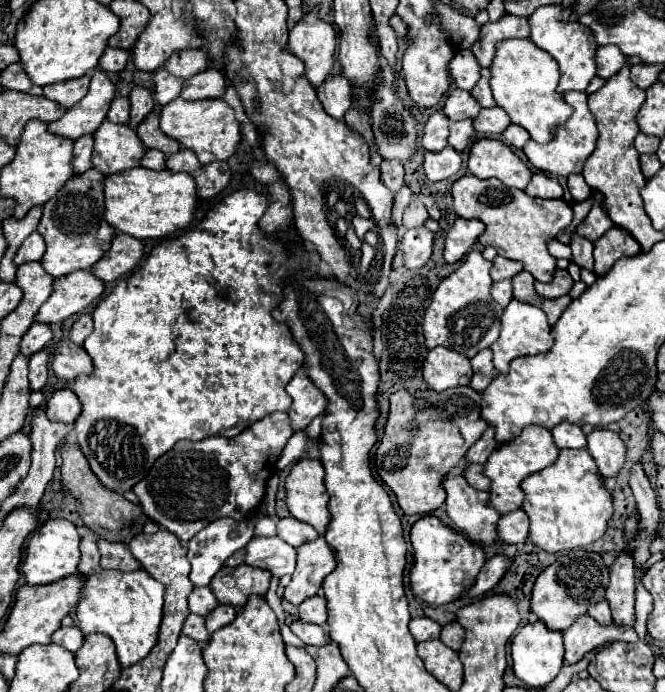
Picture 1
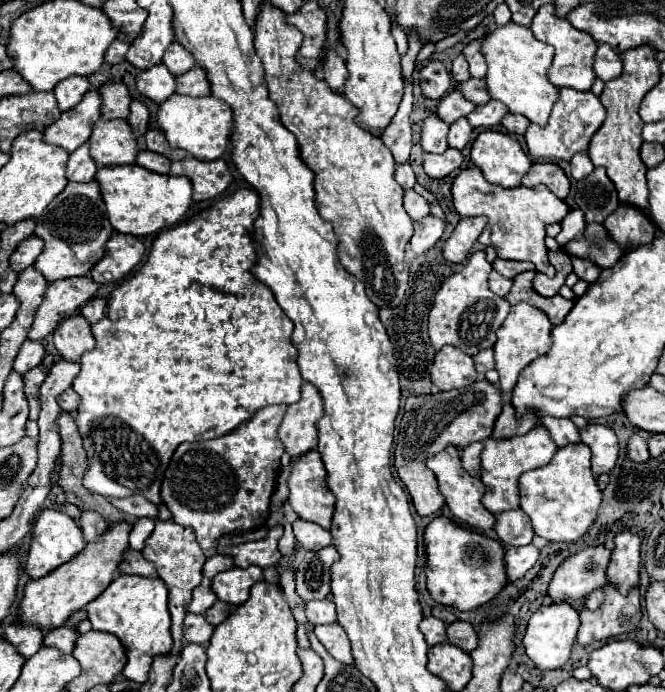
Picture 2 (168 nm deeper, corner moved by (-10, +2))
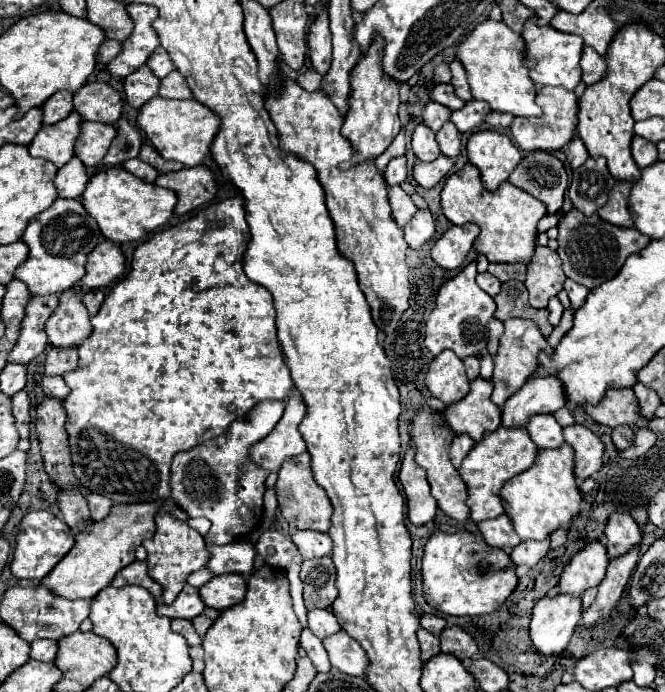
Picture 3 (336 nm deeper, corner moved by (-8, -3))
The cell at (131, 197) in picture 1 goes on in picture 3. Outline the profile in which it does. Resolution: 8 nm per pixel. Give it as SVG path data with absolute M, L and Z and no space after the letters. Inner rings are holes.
M129 159L123 163L123 167L107 167L105 171L95 173L81 195L81 203L85 205L87 213L97 221L103 237L113 243L139 241L143 239L143 235L153 233L157 227L167 223L177 203L173 191L153 185L153 181L157 179L157 169L143 163L141 159Z

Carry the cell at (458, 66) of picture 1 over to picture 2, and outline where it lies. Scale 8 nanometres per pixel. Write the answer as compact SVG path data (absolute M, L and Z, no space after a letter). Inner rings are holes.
M459 54L459 56L453 60L451 76L453 76L457 82L465 82L465 80L471 78L471 74L469 74L469 66L467 66L467 58L465 58L463 54Z

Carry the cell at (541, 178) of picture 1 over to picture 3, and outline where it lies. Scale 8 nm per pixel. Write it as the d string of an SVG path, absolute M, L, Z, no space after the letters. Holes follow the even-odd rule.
M549 151L527 153L507 181L545 203L547 213L561 209L565 189L569 185L563 163Z

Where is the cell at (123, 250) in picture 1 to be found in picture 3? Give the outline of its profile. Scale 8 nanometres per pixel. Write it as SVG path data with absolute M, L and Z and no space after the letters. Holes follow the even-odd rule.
M99 243L87 257L85 277L81 283L89 289L99 289L111 285L125 269L125 257L115 243Z

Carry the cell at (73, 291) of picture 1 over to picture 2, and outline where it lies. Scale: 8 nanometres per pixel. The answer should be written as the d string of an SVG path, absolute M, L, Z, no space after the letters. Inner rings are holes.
M87 276L63 278L59 282L51 282L43 298L43 304L35 314L29 340L43 340L59 326L63 318L75 316L87 304L87 300L97 296L97 292L99 284Z

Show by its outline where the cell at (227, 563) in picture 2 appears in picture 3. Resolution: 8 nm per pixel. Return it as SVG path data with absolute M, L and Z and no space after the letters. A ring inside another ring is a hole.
M203 567L203 569L195 571L195 573L191 573L191 575L187 577L187 583L199 589L199 587L201 587L201 585L205 585L211 577L213 577L213 573L209 573L209 569L207 569L207 567Z

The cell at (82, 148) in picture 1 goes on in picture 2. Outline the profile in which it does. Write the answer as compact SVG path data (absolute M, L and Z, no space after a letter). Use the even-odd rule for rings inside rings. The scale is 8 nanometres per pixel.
M83 144L75 152L71 152L67 162L67 180L91 182L95 180L95 174L97 174L97 164L89 156L89 144Z

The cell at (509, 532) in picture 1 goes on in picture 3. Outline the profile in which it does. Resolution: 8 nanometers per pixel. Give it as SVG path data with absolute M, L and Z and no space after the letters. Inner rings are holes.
M499 515L495 519L481 521L481 523L477 523L477 529L479 529L479 535L491 547L499 547L499 549L509 551L509 549L517 547L517 543L521 543L519 535L513 533L513 527L509 523L509 517L505 517L505 515Z

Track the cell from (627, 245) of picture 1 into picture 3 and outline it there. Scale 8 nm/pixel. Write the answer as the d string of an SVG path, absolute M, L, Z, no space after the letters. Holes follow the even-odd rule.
M617 181L615 187L609 193L609 201L597 211L601 219L621 225L621 227L633 227L633 219L629 215L629 191L633 183L629 181Z

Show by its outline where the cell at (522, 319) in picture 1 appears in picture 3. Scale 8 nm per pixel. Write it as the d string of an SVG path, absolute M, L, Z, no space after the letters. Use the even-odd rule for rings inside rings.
M509 319L509 321L505 321L505 331L499 337L499 351L495 355L495 371L493 371L495 389L493 389L491 401L497 407L503 407L505 401L533 377L533 373L539 367L539 353L553 355L553 349L549 347L547 339L543 335L539 335L535 323L529 323L529 319Z

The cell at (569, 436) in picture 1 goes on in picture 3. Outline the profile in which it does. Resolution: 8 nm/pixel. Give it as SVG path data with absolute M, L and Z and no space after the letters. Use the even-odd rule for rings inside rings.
M533 415L525 423L525 429L527 429L531 441L539 449L555 449L555 447L561 447L565 443L565 439L561 435L563 429L553 419L553 415Z

